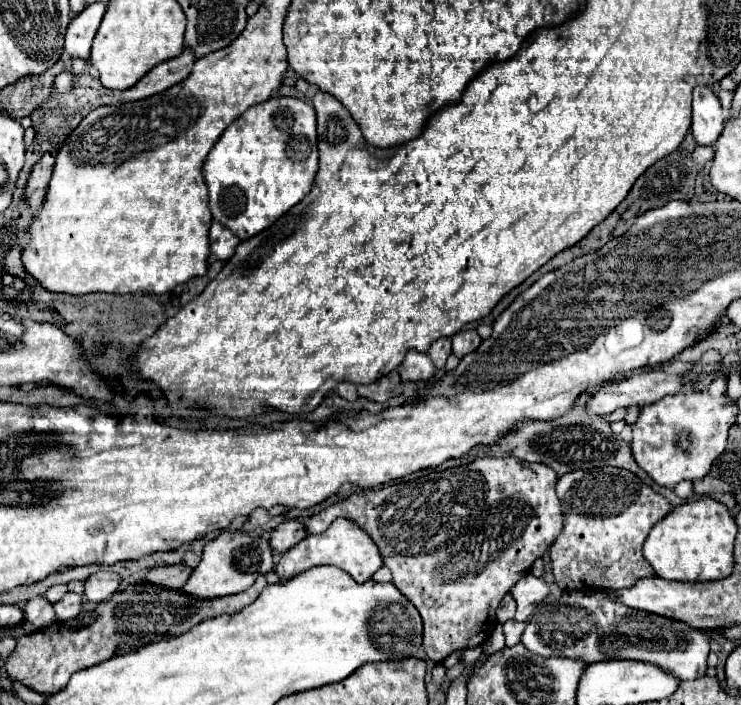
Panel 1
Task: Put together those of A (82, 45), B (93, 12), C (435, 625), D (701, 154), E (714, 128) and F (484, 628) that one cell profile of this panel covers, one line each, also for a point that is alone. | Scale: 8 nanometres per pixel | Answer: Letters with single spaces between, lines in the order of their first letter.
A B
C F
D
E

